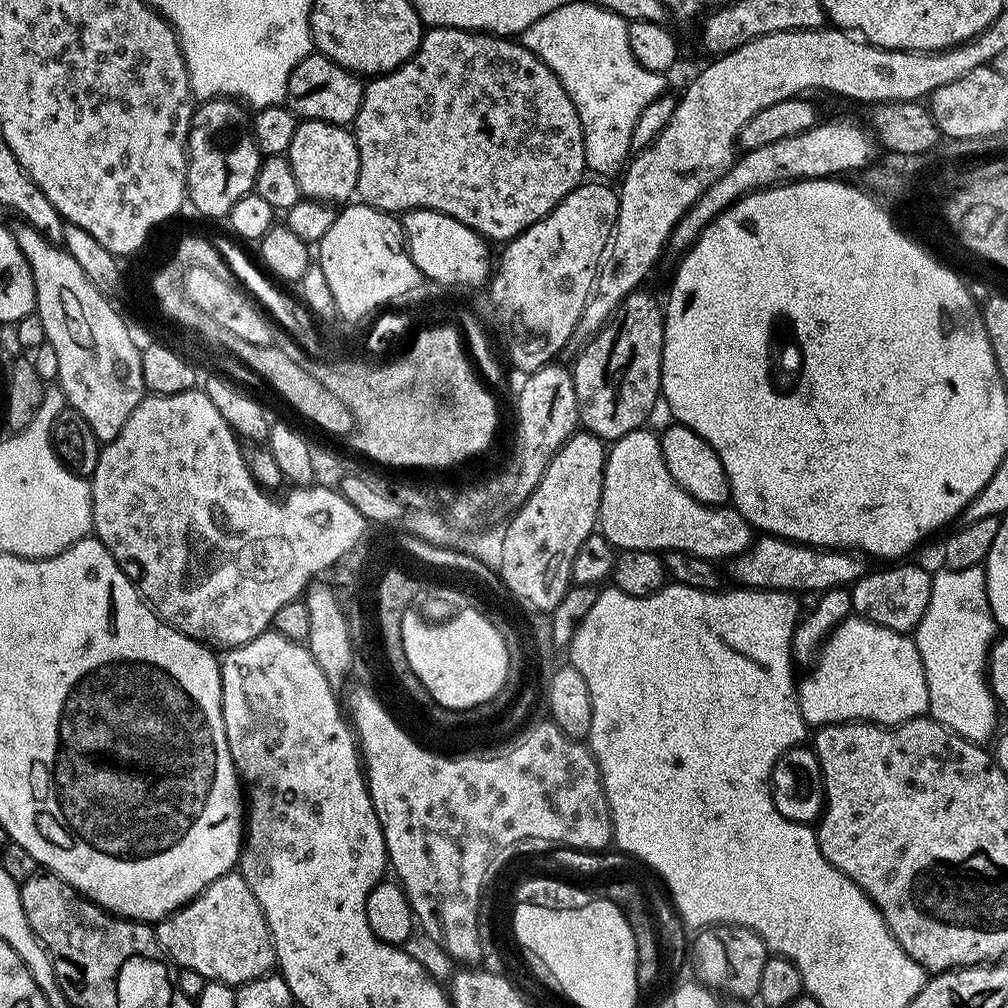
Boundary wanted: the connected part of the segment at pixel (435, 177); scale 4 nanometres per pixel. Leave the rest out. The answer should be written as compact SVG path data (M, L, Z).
M429 27L418 50L407 62L392 72L371 77L365 83L362 106L354 121L354 135L360 159L356 183L359 203L393 214L413 212L415 208L441 212L450 218L458 218L458 222L470 226L489 242L513 240L531 224L553 212L564 201L566 194L580 187L585 179L584 174L586 175L582 122L579 121L578 110L575 109L570 94L563 89L562 82L546 62L540 60L522 43L483 30Z

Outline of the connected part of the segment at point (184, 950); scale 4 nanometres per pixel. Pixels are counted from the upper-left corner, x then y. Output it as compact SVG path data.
M236 870L222 874L222 878L210 882L210 886L206 886L189 904L184 904L177 912L171 912L159 921L154 931L161 950L173 964L180 968L193 968L208 982L239 986L260 976L267 976L277 967L276 951L264 912L250 886L246 886L246 878L242 878Z

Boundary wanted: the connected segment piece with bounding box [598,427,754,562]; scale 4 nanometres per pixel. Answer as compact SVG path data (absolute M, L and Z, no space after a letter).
M647 427L635 428L607 449L600 499L599 531L613 549L689 552L713 562L747 552L754 529L732 506L713 506L694 499L666 470L660 437Z

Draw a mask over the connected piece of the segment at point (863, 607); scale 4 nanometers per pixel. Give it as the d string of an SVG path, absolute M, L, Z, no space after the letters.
M896 562L891 566L881 567L884 568L881 572L869 571L868 575L851 585L852 612L886 630L915 633L926 614L926 606L930 606L933 573L927 572L920 564L904 563L908 562Z

